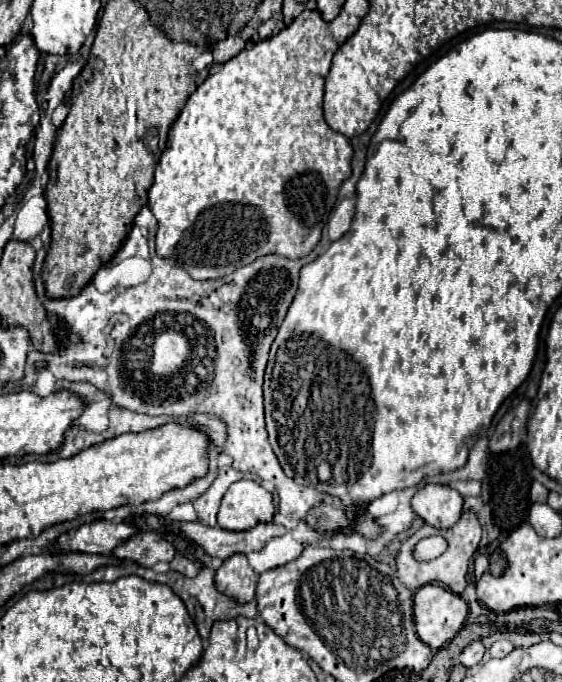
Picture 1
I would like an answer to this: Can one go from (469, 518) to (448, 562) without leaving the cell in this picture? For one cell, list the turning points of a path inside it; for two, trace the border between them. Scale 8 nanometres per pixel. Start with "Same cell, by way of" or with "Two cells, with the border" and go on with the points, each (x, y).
Same cell, by way of (465, 540)

